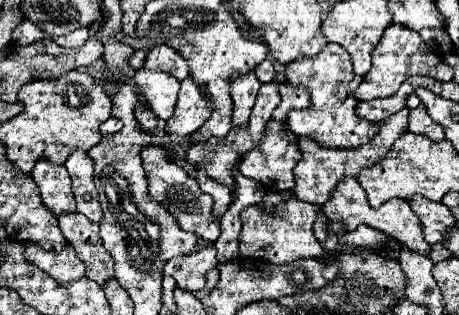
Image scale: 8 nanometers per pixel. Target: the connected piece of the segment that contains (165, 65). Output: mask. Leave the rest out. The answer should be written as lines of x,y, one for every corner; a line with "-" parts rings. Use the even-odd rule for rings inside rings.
154,47
154,49
150,49
150,53
146,55
146,61
144,61
142,69
164,71
164,73
176,77
178,81
184,81
188,77
188,73
190,73
184,57
178,55
170,47

